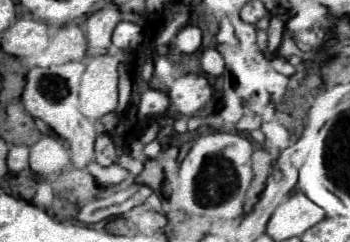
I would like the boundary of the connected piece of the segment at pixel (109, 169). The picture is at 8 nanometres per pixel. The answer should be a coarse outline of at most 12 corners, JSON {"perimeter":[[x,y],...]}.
{"perimeter":[[87,164],[99,188],[119,186],[129,172],[117,164]]}

